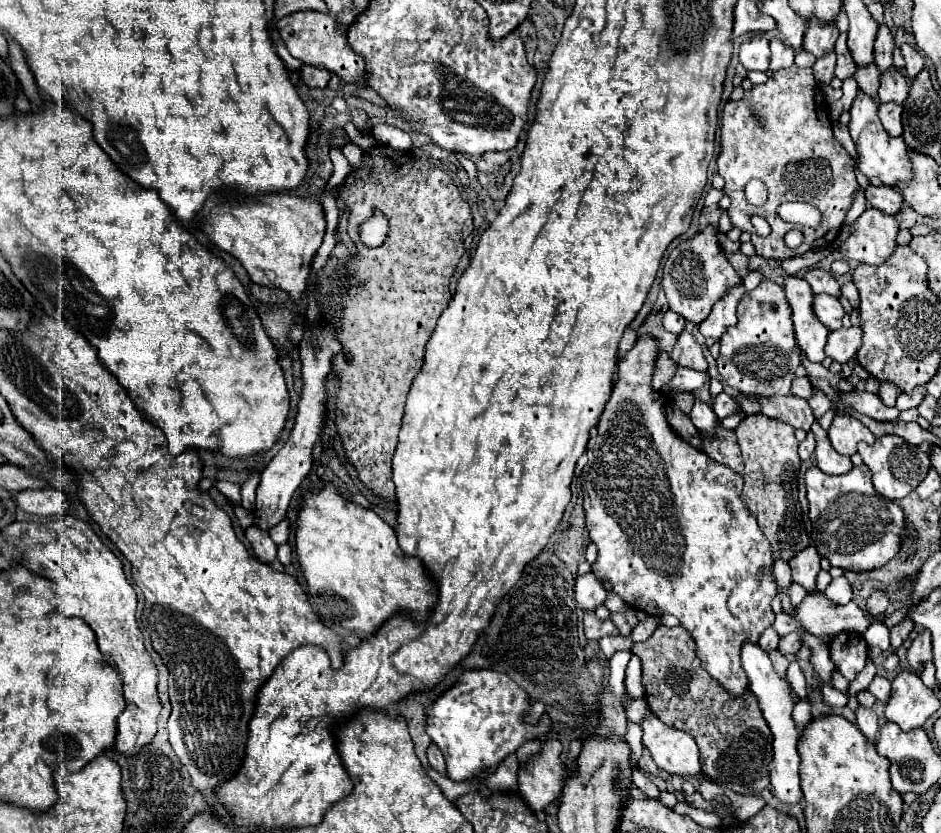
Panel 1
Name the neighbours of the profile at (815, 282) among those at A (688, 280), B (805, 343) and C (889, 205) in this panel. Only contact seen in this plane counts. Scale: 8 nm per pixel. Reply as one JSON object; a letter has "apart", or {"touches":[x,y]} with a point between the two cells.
{"A":"apart","B":{"touches":[809,286]},"C":"apart"}

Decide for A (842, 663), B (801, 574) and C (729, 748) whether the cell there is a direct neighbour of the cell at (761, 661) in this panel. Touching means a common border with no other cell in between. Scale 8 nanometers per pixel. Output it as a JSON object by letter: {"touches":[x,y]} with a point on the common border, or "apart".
{"A":"apart","B":"apart","C":{"touches":[767,724]}}

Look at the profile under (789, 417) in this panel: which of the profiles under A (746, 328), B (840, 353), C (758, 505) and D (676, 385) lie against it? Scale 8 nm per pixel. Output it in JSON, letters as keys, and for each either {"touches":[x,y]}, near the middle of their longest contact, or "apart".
{"A":{"touches":[762,397]},"B":"apart","C":{"touches":[773,418]},"D":"apart"}

